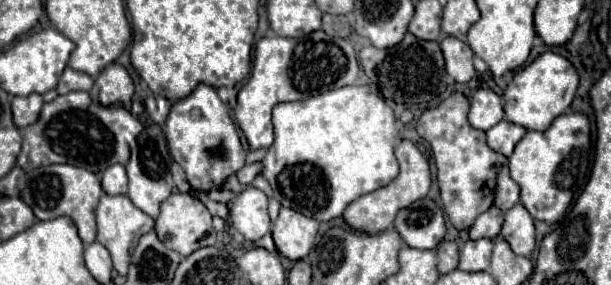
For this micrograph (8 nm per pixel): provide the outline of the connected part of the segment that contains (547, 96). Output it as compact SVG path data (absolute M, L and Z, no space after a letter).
M547 51L539 55L533 63L529 63L525 69L521 69L507 85L503 93L505 119L525 129L545 131L553 123L553 119L571 105L577 87L579 87L579 75L573 63L553 51Z

